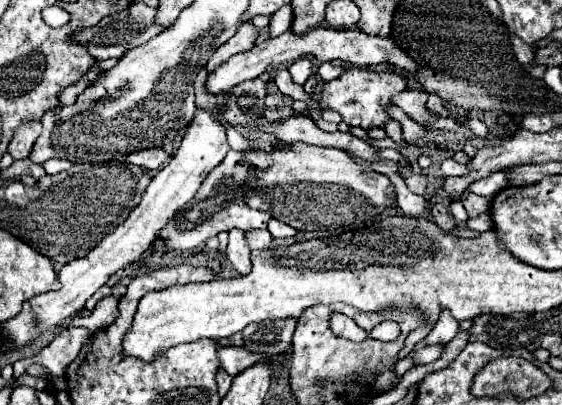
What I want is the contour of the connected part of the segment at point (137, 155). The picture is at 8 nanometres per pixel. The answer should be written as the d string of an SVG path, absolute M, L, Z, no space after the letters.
M147 148L145 152L133 152L133 156L125 158L125 162L137 164L137 166L141 166L145 170L157 170L167 160L169 160L169 156L167 156L167 152L163 148Z

